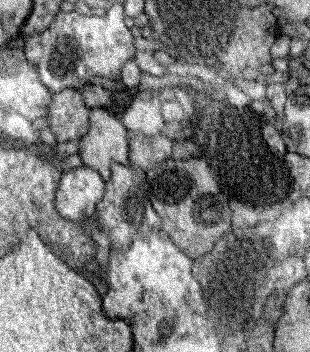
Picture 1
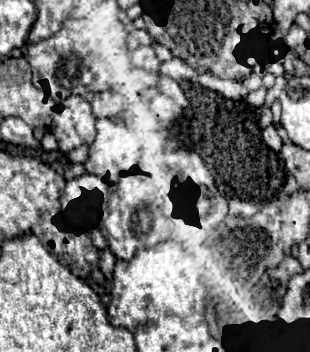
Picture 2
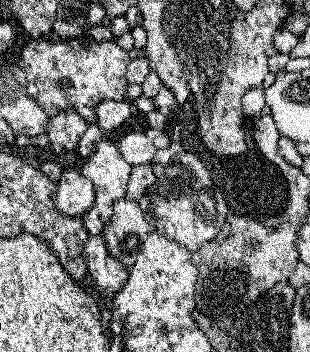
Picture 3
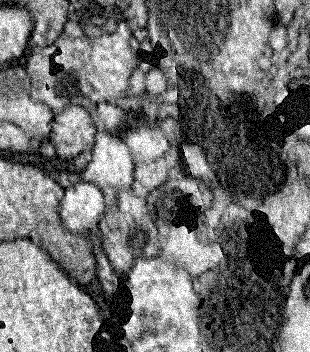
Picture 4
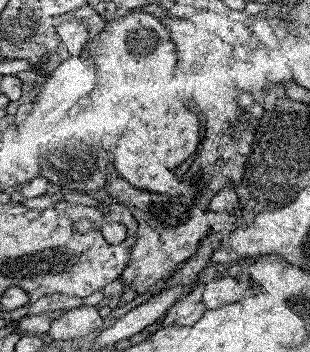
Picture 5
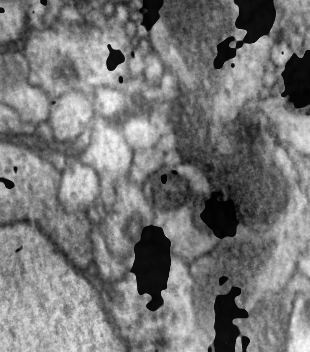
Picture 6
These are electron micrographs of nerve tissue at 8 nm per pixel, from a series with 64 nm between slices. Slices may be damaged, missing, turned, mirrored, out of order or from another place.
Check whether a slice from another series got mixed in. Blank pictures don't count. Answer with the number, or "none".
5

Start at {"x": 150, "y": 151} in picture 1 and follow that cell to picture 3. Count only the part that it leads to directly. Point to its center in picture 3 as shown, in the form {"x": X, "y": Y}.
{"x": 143, "y": 178}

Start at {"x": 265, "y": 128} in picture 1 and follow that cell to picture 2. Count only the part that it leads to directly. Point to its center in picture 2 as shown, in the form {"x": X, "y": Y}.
{"x": 271, "y": 136}

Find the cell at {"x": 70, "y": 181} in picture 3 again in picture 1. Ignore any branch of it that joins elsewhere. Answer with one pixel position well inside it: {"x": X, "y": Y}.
{"x": 79, "y": 192}

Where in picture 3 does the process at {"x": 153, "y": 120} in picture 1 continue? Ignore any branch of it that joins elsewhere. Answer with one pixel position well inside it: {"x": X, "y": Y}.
{"x": 137, "y": 150}

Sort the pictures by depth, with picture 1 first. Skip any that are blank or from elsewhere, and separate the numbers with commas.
1, 2, 4, 6, 3

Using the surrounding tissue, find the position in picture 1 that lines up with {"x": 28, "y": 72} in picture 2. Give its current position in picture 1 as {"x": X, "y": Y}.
{"x": 24, "y": 64}

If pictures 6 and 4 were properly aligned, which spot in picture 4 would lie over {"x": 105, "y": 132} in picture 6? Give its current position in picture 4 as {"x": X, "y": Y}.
{"x": 108, "y": 149}

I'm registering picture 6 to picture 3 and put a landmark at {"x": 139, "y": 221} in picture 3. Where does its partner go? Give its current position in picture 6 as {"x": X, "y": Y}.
{"x": 142, "y": 209}

